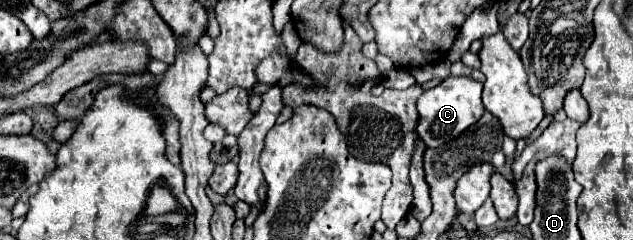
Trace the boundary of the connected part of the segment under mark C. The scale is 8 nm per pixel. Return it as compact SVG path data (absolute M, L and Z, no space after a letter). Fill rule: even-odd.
M448 76L444 82L438 86L426 90L418 98L418 136L428 148L438 148L452 138L456 138L462 130L478 122L478 118L484 114L484 104L482 104L482 84L472 80L472 78L460 78L460 76Z

